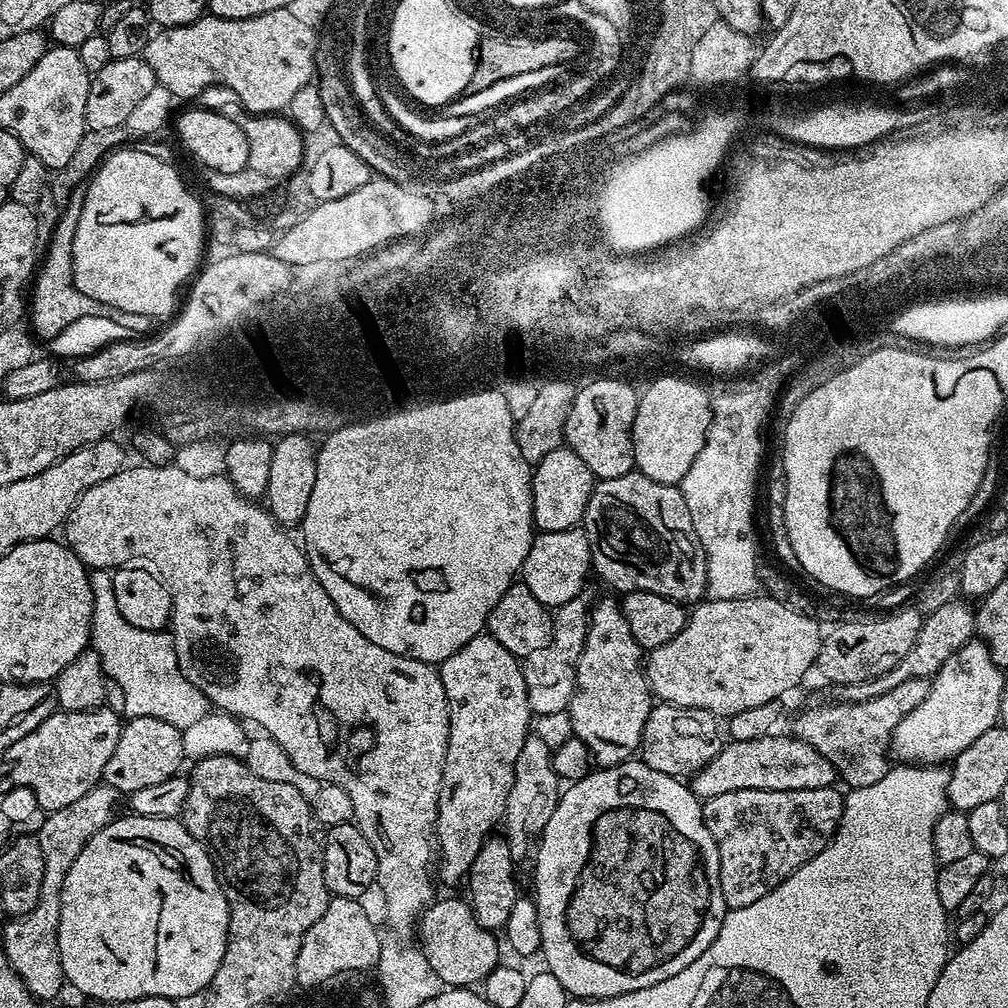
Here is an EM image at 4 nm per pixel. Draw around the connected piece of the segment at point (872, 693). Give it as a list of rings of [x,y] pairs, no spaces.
[[[957,598],[946,602],[946,606],[938,606],[938,610],[927,613],[918,630],[916,644],[910,650],[910,654],[906,654],[906,658],[902,658],[902,662],[898,662],[898,666],[894,666],[894,670],[886,670],[886,674],[866,682],[841,684],[835,689],[835,699],[846,704],[862,702],[870,698],[878,698],[910,678],[928,680],[935,676],[936,671],[948,661],[950,654],[957,652],[962,645],[976,636],[976,614],[973,605],[963,604],[963,602],[968,603]]]

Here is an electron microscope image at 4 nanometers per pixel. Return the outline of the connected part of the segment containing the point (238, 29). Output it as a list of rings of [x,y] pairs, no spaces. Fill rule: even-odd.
[[[289,7],[270,10],[254,18],[227,20],[205,14],[199,20],[186,26],[160,28],[148,37],[142,58],[154,70],[158,84],[166,86],[177,101],[192,100],[199,92],[207,90],[211,84],[221,84],[237,96],[239,103],[249,112],[257,114],[280,114],[287,109],[290,98],[302,90],[313,79],[316,70],[316,44],[318,32],[315,27],[306,25],[294,18]]]

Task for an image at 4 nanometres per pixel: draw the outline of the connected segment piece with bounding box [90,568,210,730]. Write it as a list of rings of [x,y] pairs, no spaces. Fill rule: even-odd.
[[[98,568],[91,573],[90,590],[92,591],[92,634],[90,637],[90,647],[98,654],[98,658],[102,658],[105,677],[118,682],[118,687],[120,687],[122,695],[126,698],[126,710],[123,715],[128,718],[158,718],[162,722],[170,722],[170,726],[183,730],[193,725],[194,722],[197,722],[198,718],[202,718],[203,715],[208,714],[210,712],[210,705],[208,699],[202,694],[202,690],[198,690],[198,686],[190,686],[190,682],[186,682],[182,670],[178,670],[178,654],[174,654],[174,642],[172,641],[171,631],[154,632],[150,636],[146,630],[138,630],[138,626],[130,626],[130,622],[126,622],[126,618],[122,618],[122,613],[118,611],[118,602],[114,598],[112,572],[109,569]]]

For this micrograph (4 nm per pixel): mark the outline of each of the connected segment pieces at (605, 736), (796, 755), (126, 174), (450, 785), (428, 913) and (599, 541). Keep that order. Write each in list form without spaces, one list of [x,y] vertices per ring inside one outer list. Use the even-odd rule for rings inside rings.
[[[615,595],[604,596],[595,601],[589,617],[588,633],[581,656],[576,664],[576,685],[573,690],[571,704],[566,711],[572,719],[572,734],[582,738],[592,752],[592,759],[597,765],[613,768],[637,755],[642,738],[642,730],[646,726],[646,718],[654,706],[652,689],[648,686],[646,675],[646,656],[634,642],[634,634],[630,634],[630,626],[620,613],[620,600]]]
[[[773,734],[750,742],[734,740],[725,743],[720,753],[710,758],[702,770],[692,773],[692,793],[703,802],[718,798],[718,794],[730,794],[730,790],[818,790],[833,787],[838,780],[834,766],[826,762],[814,746],[802,742],[795,734],[787,735]]]
[[[133,146],[117,147],[115,151],[107,155],[100,166],[96,168],[94,175],[87,181],[84,188],[84,201],[82,210],[78,214],[78,230],[74,230],[74,242],[72,243],[72,277],[76,288],[82,294],[102,302],[106,306],[114,306],[123,312],[130,314],[142,314],[153,318],[168,318],[177,311],[176,291],[183,289],[197,275],[201,267],[200,255],[204,252],[204,236],[206,240],[206,208],[190,189],[184,185],[184,180],[164,160],[159,160],[152,152],[143,152]]]
[[[493,636],[470,638],[462,650],[442,661],[438,671],[448,699],[450,726],[434,840],[438,845],[439,879],[441,876],[446,883],[456,884],[467,877],[478,850],[493,835],[492,827],[503,821],[507,795],[514,782],[514,764],[534,715],[527,704],[521,661]]]
[[[433,899],[418,917],[419,928],[419,955],[423,956],[430,970],[438,974],[441,985],[454,988],[479,985],[486,978],[486,974],[490,974],[490,970],[494,970],[497,964],[501,963],[501,941],[497,933],[491,928],[480,925],[467,899]],[[496,936],[498,941],[496,941]]]
[[[635,470],[622,474],[622,478],[596,480],[590,502],[586,502],[582,527],[590,542],[595,575],[600,575],[610,587],[617,588],[612,589],[617,593],[662,594],[685,606],[695,605],[705,599],[708,590],[708,555],[698,542],[694,522],[690,522],[690,510],[686,510],[686,498],[677,485],[654,482],[654,478],[646,478],[646,474]]]

